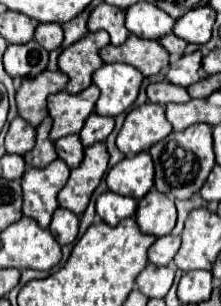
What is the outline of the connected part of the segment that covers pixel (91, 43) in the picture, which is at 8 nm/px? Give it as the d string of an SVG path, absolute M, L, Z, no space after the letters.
M98 30L64 48L58 58L58 68L68 76L66 92L78 94L92 84L92 72L104 64L98 56L98 50L108 42L108 32Z

